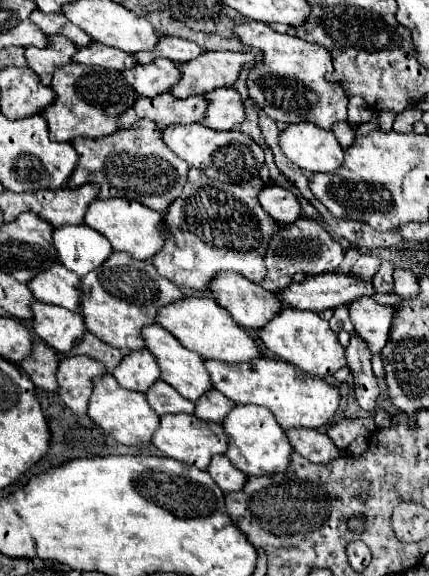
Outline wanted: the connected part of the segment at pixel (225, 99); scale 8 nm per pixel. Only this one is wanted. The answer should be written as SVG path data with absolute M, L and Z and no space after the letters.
M219 87L209 95L205 95L205 99L207 99L207 111L199 123L215 131L239 129L239 125L245 119L245 111L241 97L235 89Z

